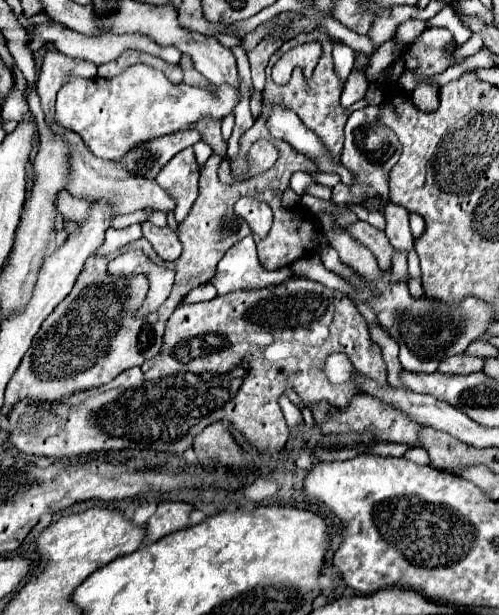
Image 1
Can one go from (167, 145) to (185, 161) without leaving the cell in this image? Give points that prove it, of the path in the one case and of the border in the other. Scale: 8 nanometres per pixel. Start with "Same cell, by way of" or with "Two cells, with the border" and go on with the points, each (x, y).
Two cells, with the border (156, 180), (159, 172), (169, 163), (173, 156), (182, 152), (185, 148), (193, 147)

